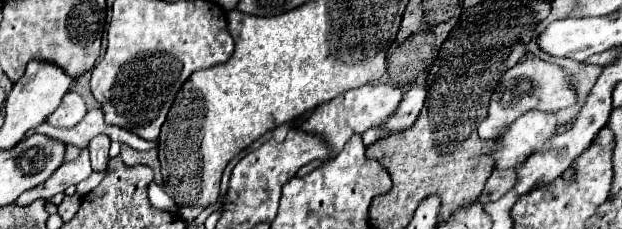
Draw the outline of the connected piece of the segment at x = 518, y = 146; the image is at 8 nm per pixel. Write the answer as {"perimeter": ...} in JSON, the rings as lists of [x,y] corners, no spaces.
{"perimeter":[[[533,109],[519,117],[509,129],[499,137],[501,149],[495,153],[497,169],[511,169],[521,165],[531,153],[541,151],[557,131],[557,121],[553,113],[543,113]]]}

